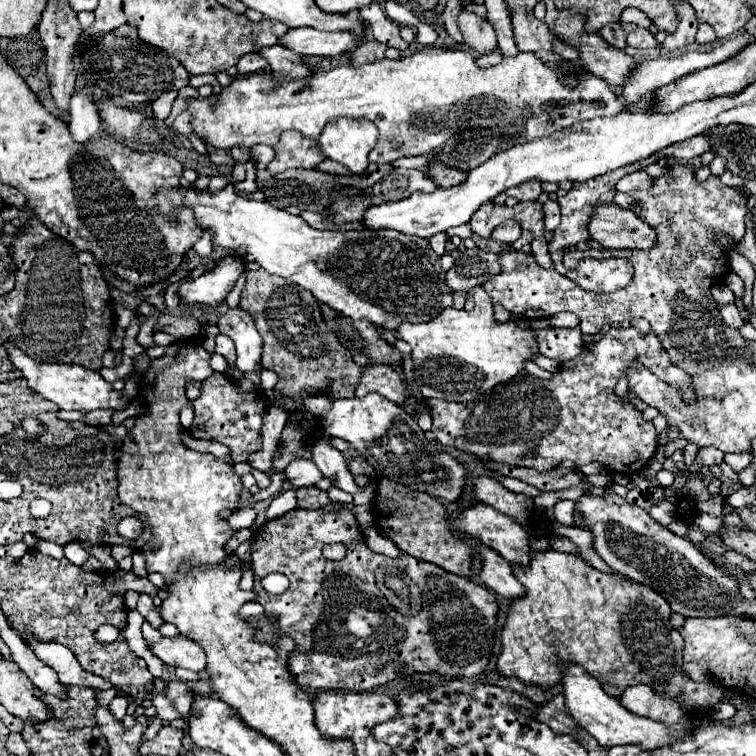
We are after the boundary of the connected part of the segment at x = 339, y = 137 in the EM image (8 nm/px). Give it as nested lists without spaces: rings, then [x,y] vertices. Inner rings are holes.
[[[335,120],[335,124],[327,124],[317,142],[325,158],[343,164],[351,174],[363,174],[377,134],[369,120]]]

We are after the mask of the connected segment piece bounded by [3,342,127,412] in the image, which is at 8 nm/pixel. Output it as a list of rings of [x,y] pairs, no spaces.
[[[11,342],[3,344],[9,360],[17,370],[21,370],[23,378],[27,378],[27,384],[41,394],[43,398],[55,402],[61,410],[81,410],[81,412],[91,412],[97,408],[111,408],[111,410],[121,410],[127,406],[127,400],[123,398],[121,392],[113,390],[113,384],[103,380],[103,376],[95,370],[81,368],[79,364],[55,364],[55,362],[35,362],[29,358],[25,352],[19,352],[19,348]]]

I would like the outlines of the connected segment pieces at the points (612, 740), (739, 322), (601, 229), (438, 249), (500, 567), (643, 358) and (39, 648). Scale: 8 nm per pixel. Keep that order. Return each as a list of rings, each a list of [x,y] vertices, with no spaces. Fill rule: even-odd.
[[[567,662],[567,664],[563,664],[561,672],[563,672],[563,680],[561,680],[563,698],[565,698],[565,708],[567,708],[569,716],[605,748],[611,748],[617,744],[639,744],[641,748],[651,750],[651,748],[669,744],[673,736],[679,736],[681,730],[689,728],[689,722],[667,728],[665,724],[659,724],[659,722],[653,722],[653,720],[647,720],[647,718],[627,712],[621,704],[617,704],[619,700],[605,694],[601,684],[591,674],[587,674],[579,664]]]
[[[735,303],[717,306],[726,326],[740,329],[744,325],[745,321],[741,317]]]
[[[601,202],[591,214],[591,240],[603,248],[651,248],[655,232],[633,210]]]
[[[437,232],[437,234],[433,234],[429,238],[429,244],[431,244],[431,248],[433,248],[433,252],[437,256],[443,256],[445,254],[445,242],[447,242],[447,234],[445,232]]]
[[[479,546],[479,554],[481,554],[481,572],[479,572],[481,582],[509,600],[519,598],[523,594],[523,586],[513,576],[511,564],[487,546]]]
[[[611,328],[603,332],[599,340],[593,340],[591,344],[587,344],[577,358],[561,364],[561,368],[549,380],[525,374],[519,380],[513,378],[509,382],[497,384],[495,388],[491,388],[491,392],[483,394],[475,402],[427,400],[431,408],[431,418],[433,418],[431,432],[441,444],[455,446],[463,452],[475,454],[481,460],[495,460],[509,466],[527,466],[539,472],[553,470],[557,464],[565,460],[571,460],[577,468],[589,462],[601,462],[607,466],[607,470],[623,472],[629,476],[633,472],[639,472],[649,462],[657,442],[653,423],[646,422],[641,411],[629,402],[627,404],[621,402],[613,392],[617,378],[623,374],[631,358],[638,358],[638,361],[660,380],[678,389],[683,401],[687,403],[696,401],[691,377],[683,370],[671,366],[667,352],[663,350],[659,338],[653,332],[649,332],[647,336],[641,336],[635,328]]]
[[[19,632],[19,636],[27,642],[27,646],[37,654],[39,660],[43,660],[47,666],[51,666],[59,674],[61,684],[69,686],[91,686],[95,690],[107,690],[111,684],[105,678],[99,678],[87,670],[81,668],[81,664],[75,660],[73,652],[59,644],[59,642],[41,642],[29,632]]]

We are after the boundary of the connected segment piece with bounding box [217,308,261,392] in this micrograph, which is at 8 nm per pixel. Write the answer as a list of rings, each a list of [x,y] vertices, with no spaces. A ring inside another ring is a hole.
[[[231,308],[223,318],[219,318],[217,328],[221,334],[229,336],[237,348],[237,362],[235,366],[245,372],[237,386],[243,392],[253,392],[259,388],[259,372],[255,372],[261,360],[261,336],[253,324],[249,312],[241,308]]]

